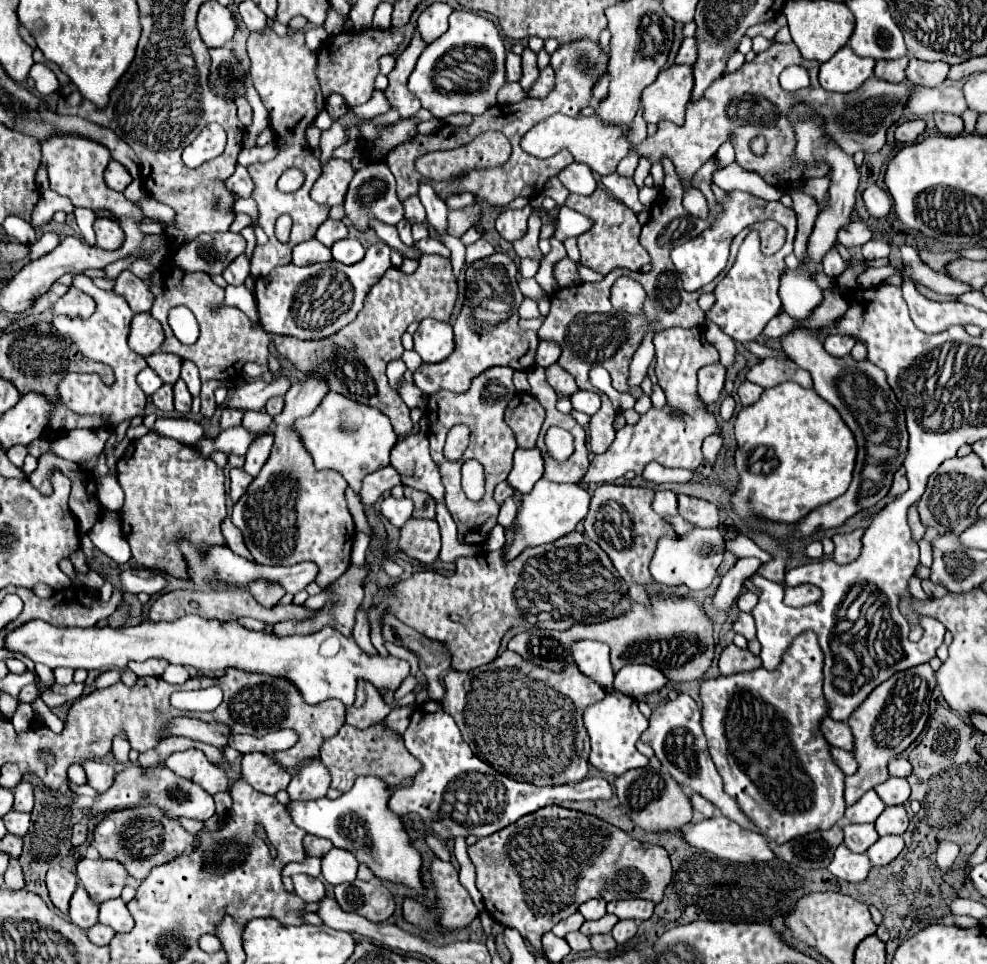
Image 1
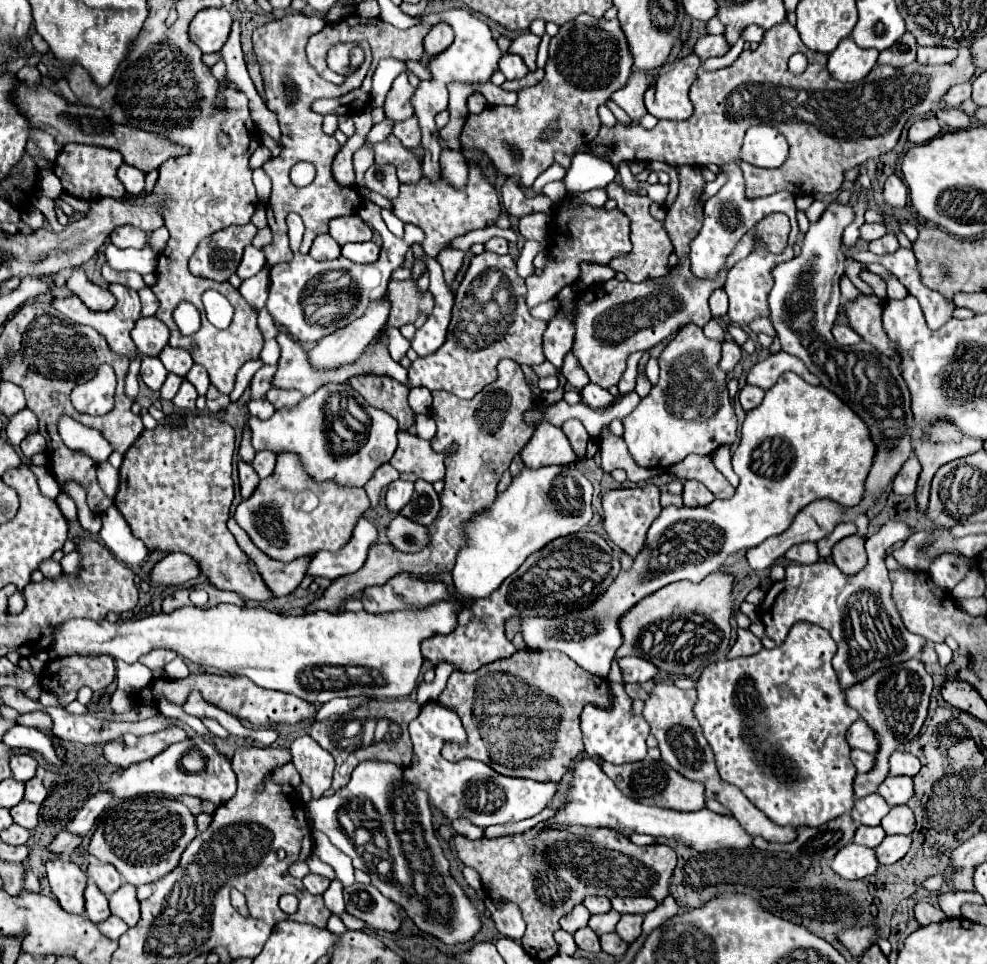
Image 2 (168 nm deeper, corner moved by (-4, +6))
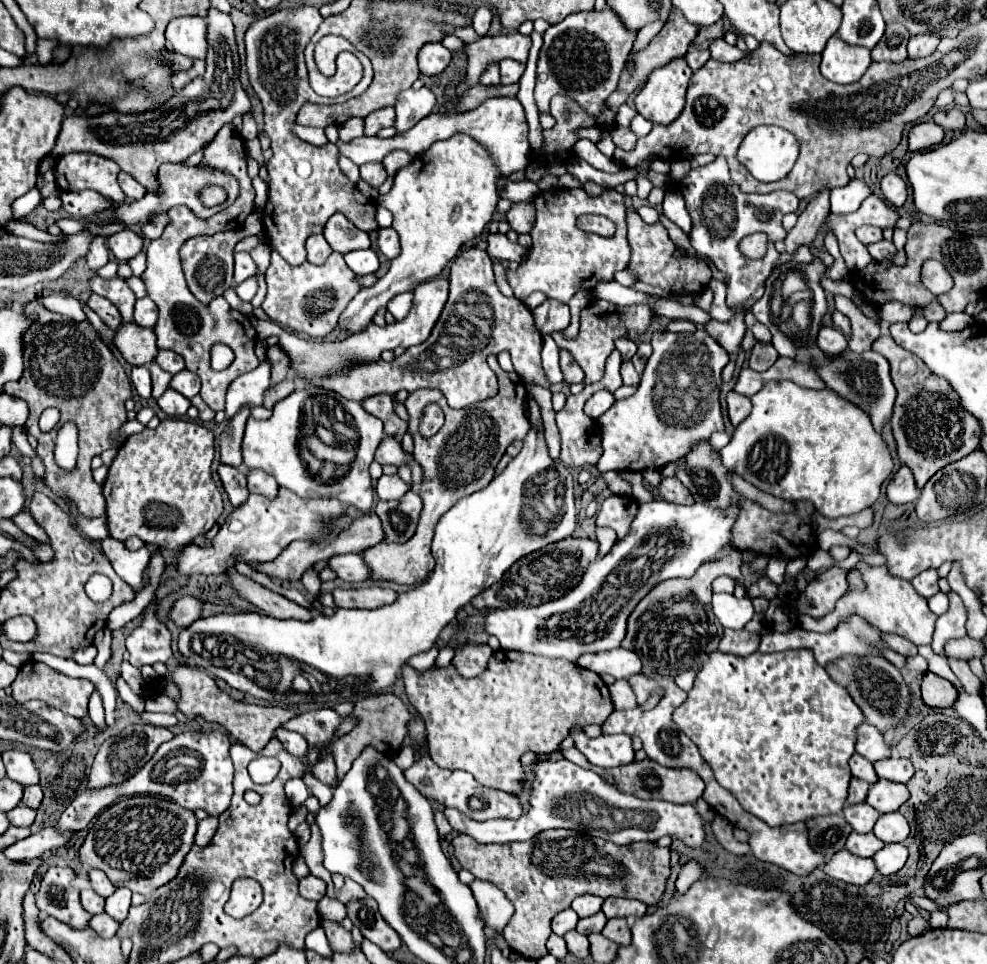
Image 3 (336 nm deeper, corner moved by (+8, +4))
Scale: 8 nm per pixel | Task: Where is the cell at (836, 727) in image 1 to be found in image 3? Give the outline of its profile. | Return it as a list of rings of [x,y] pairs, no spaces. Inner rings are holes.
[[[861,724],[857,728],[857,754],[865,756],[869,762],[877,762],[877,760],[883,760],[883,758],[889,758],[891,756],[891,748],[885,744],[883,740],[883,734],[871,726],[871,724]]]

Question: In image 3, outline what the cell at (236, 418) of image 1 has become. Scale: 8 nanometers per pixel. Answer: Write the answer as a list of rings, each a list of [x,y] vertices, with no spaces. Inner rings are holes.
[[[273,344],[267,348],[267,356],[271,358],[271,382],[277,384],[277,382],[285,380],[289,374],[289,368],[291,368],[291,362],[289,362],[289,356],[285,354],[285,350],[279,344]]]

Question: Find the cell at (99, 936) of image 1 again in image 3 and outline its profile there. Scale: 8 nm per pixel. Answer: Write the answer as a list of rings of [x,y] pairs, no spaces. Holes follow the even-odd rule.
[[[97,914],[97,916],[93,916],[91,918],[91,922],[89,922],[89,926],[97,932],[97,934],[101,934],[101,938],[113,938],[115,934],[117,934],[117,930],[119,930],[119,922],[117,920],[113,920],[109,914]]]

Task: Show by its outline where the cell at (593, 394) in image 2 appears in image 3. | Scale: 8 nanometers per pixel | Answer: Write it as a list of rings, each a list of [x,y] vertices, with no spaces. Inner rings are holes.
[[[599,390],[585,402],[585,414],[597,420],[613,406],[613,402],[615,402],[615,396],[609,390]]]

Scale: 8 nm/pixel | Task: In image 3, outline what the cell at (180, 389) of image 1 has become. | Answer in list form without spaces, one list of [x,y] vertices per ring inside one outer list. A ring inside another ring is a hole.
[[[171,388],[157,400],[157,404],[169,416],[185,416],[185,412],[191,406],[191,402],[183,394],[179,394],[179,392],[171,390]]]

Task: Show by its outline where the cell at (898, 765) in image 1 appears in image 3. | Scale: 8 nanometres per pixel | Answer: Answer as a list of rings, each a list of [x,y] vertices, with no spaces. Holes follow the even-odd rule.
[[[887,758],[887,760],[875,762],[875,772],[877,772],[879,778],[907,784],[907,782],[913,778],[915,768],[913,768],[913,764],[911,764],[909,760],[905,760],[905,758]]]

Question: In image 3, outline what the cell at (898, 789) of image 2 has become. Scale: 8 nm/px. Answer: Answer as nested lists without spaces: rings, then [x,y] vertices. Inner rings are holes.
[[[879,780],[877,784],[873,784],[869,790],[869,796],[867,796],[867,804],[871,804],[881,814],[897,812],[899,806],[905,804],[907,800],[909,800],[907,786],[895,784],[889,780]]]

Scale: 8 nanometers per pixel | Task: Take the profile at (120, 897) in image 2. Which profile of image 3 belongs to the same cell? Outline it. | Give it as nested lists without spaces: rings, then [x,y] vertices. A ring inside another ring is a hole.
[[[117,888],[117,890],[107,898],[105,912],[107,912],[111,918],[115,918],[117,922],[123,922],[123,920],[127,918],[129,906],[131,906],[131,890],[129,890],[129,888]]]

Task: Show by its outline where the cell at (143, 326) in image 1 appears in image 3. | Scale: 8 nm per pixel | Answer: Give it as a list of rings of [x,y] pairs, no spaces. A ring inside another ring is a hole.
[[[129,322],[117,328],[115,346],[131,366],[145,366],[159,352],[155,346],[155,332],[145,330],[135,322]]]

